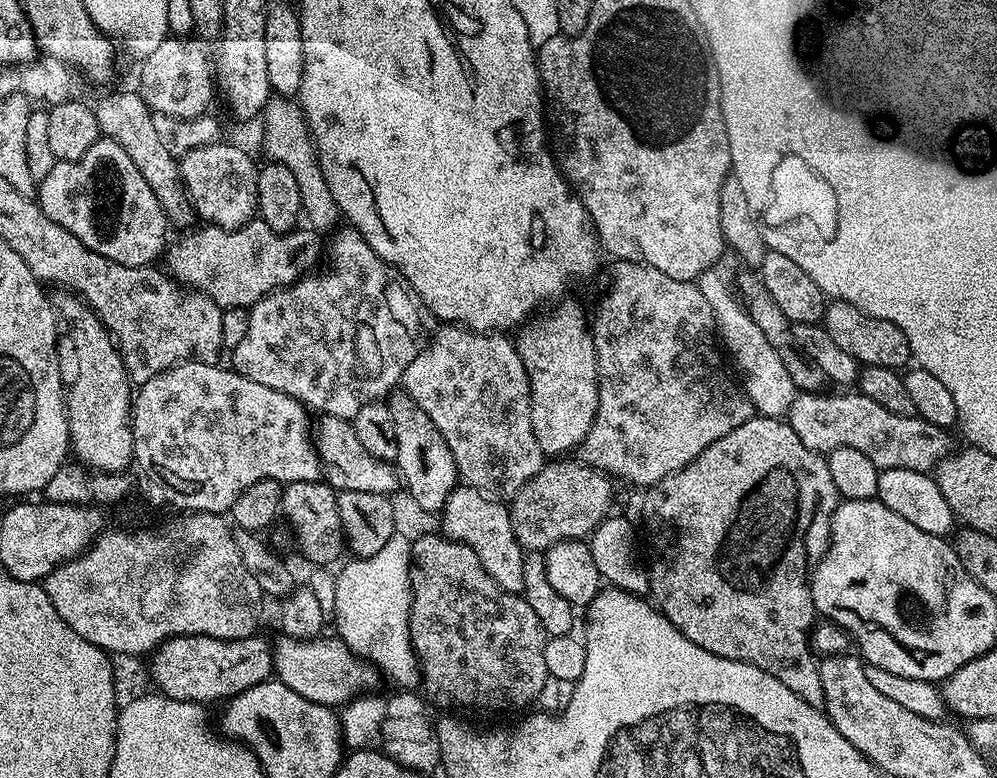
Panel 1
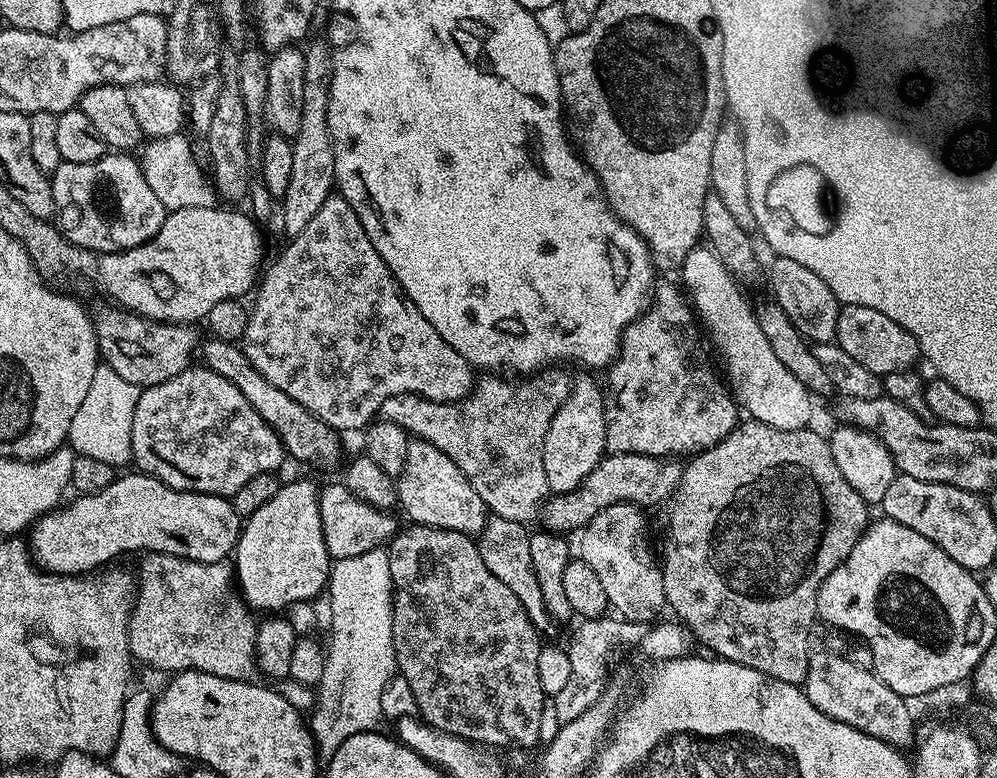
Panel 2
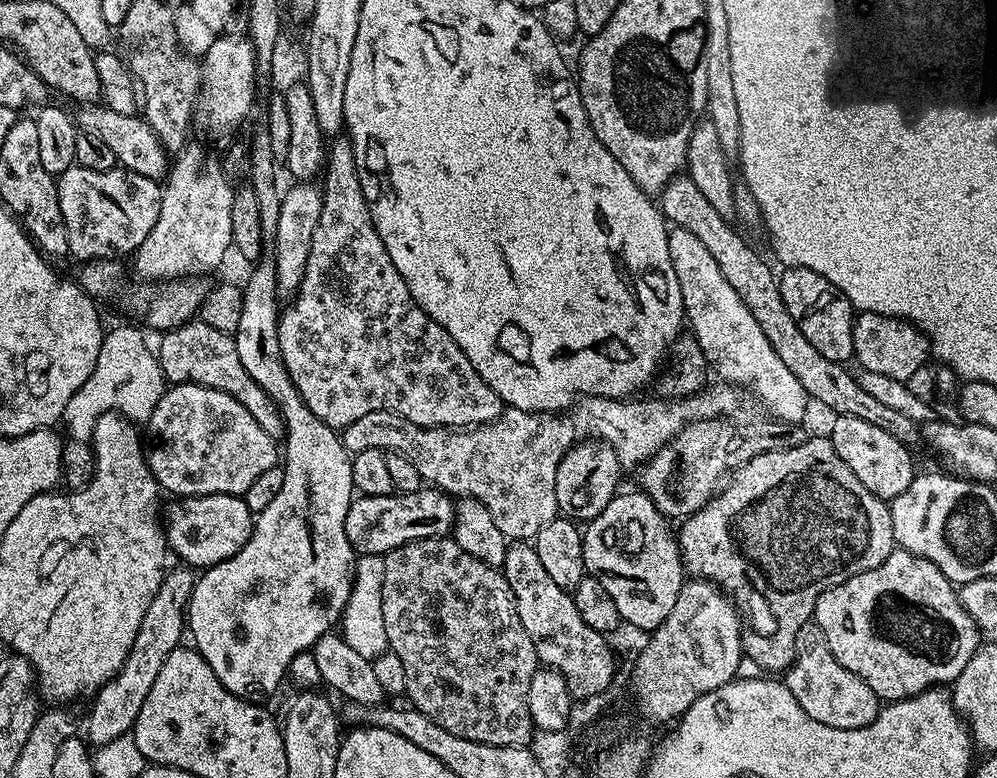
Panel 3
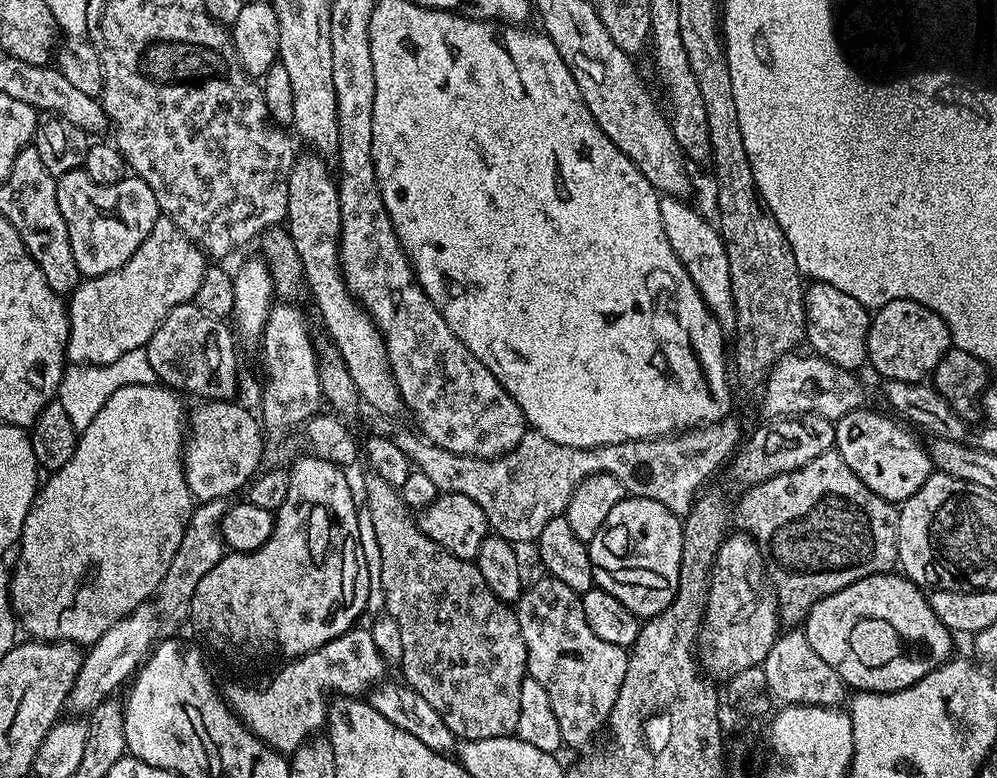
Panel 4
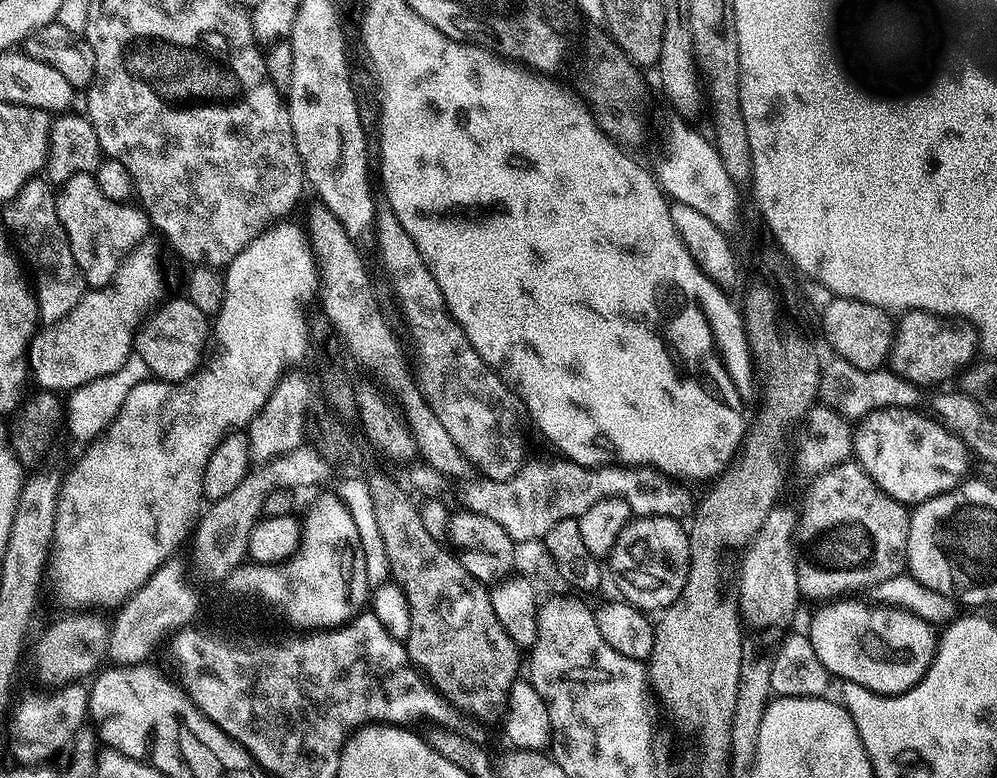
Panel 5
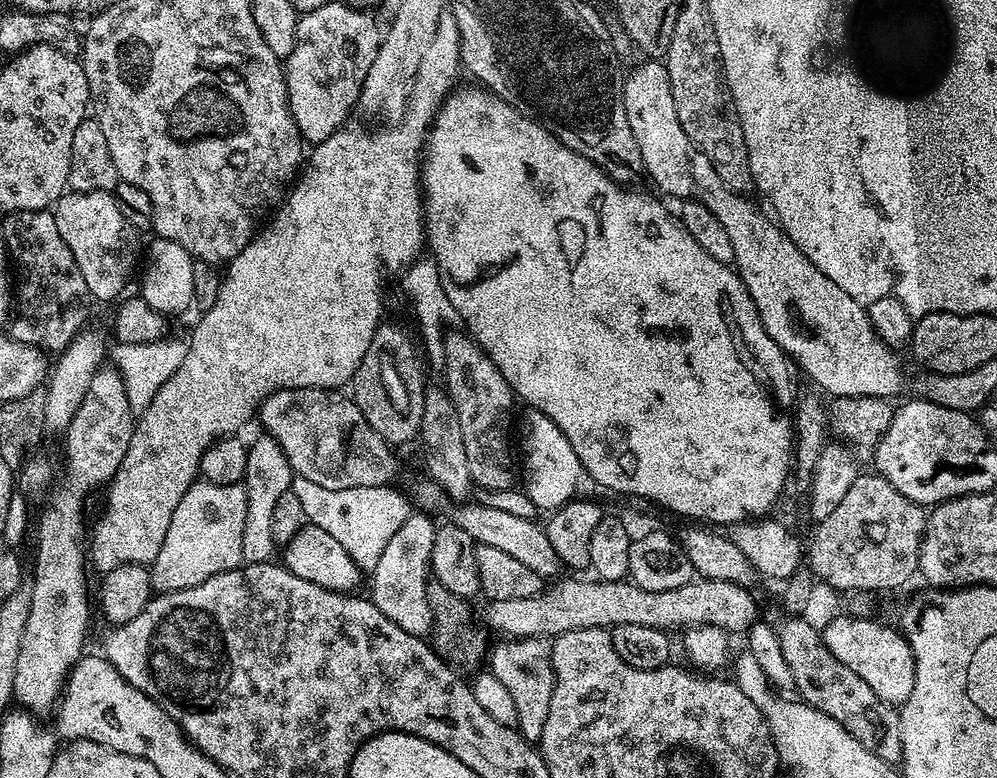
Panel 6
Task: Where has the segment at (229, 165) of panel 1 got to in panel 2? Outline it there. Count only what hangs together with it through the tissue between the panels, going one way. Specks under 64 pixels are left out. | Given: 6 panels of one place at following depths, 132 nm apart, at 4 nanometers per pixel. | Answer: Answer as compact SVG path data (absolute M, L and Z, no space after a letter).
M181 134L149 139L138 156L146 183L149 184L150 190L154 190L158 202L162 202L162 206L168 212L190 206L211 208L218 200L213 181L206 175L205 169L204 172L200 169L200 164L192 153L192 144L186 137L187 135Z

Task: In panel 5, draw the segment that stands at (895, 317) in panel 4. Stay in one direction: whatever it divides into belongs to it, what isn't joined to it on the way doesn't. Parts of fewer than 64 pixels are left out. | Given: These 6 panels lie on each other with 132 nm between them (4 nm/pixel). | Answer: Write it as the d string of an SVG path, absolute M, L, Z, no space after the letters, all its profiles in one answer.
M919 310L905 311L899 319L894 324L892 353L888 355L888 364L891 371L911 384L938 384L950 379L955 372L963 373L977 359L978 337L976 328L969 320L936 316L932 312Z

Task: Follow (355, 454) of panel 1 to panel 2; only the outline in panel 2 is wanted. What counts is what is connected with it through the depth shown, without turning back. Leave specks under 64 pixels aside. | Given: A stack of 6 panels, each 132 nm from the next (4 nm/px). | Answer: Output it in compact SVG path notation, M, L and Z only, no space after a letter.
M208 338L205 344L203 341L198 356L199 359L204 359L201 360L203 367L214 370L214 374L222 374L222 378L234 382L234 386L242 390L246 402L250 402L250 406L258 410L258 414L270 425L274 434L278 434L285 453L291 459L293 456L304 464L317 464L320 468L332 468L339 462L341 433L326 426L322 418L310 414L306 406L294 402L290 394L278 390L278 386L273 386L271 382L266 382L266 378L262 378L262 374L258 374L254 366L250 366L250 360L246 358L243 347L239 343L228 344L225 340Z

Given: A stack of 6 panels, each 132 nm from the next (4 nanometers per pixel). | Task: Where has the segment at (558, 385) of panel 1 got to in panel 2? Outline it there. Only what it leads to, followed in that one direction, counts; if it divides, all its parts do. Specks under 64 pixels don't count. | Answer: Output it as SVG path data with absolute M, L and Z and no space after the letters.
M580 374L571 381L572 389L562 402L562 406L554 414L550 422L550 430L546 430L546 442L542 446L542 467L546 469L546 482L553 493L573 492L580 483L598 466L598 462L606 455L606 414L604 413L605 393L591 380L591 375Z

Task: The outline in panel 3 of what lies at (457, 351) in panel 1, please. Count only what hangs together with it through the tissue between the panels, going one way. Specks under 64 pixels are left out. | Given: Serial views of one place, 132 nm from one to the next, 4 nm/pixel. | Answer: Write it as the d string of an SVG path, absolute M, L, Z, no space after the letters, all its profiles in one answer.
M716 382L716 385L705 387L704 391L696 393L694 396L682 396L679 398L660 400L644 400L641 404L628 404L632 402L625 402L624 400L608 400L604 396L585 396L577 399L576 403L572 405L567 414L557 414L554 412L527 412L526 410L518 410L517 408L505 407L504 411L500 413L500 417L496 420L490 421L488 424L478 424L474 428L423 428L414 422L410 422L406 418L402 418L397 412L383 411L371 412L362 418L358 418L358 422L350 422L348 428L343 429L342 439L346 450L350 454L361 452L362 450L370 450L371 448L382 448L385 453L396 453L404 455L414 464L415 469L424 482L435 486L441 492L453 494L458 498L471 498L482 502L482 506L486 506L486 510L490 510L490 518L494 518L495 524L498 525L498 530L502 530L502 534L509 541L512 542L532 542L535 541L538 530L542 530L542 526L546 526L546 522L557 519L558 509L556 507L556 495L554 494L554 478L558 474L558 462L562 462L562 458L570 449L581 440L589 438L599 438L607 442L613 450L616 451L616 457L620 460L621 465L633 466L646 463L654 454L658 454L658 450L662 450L662 446L666 446L666 442L670 442L678 433L683 430L687 424L694 424L699 420L719 420L721 418L728 418L733 415L732 412L740 404L740 396L742 396L741 389L723 382Z

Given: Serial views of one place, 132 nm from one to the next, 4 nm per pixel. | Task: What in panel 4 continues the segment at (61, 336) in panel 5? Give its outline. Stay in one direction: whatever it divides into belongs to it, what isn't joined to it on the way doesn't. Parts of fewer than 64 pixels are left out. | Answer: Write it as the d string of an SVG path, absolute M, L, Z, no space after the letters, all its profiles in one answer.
M161 214L154 222L154 230L134 250L134 254L118 270L105 276L89 276L70 293L68 306L68 354L73 365L100 365L118 360L128 351L144 348L162 322L175 307L195 301L206 267L206 253L197 246L169 216Z

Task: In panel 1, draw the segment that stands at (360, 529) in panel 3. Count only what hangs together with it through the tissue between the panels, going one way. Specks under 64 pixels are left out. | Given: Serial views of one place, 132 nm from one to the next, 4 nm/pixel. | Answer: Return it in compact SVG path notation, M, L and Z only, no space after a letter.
M320 480L288 482L282 494L282 520L288 523L300 552L312 564L332 564L340 555L345 555L342 518L338 518L337 491Z

